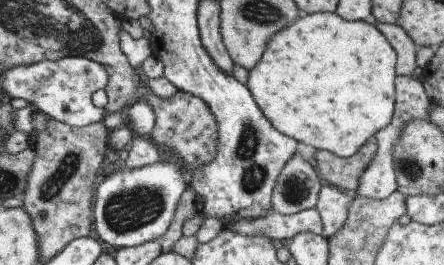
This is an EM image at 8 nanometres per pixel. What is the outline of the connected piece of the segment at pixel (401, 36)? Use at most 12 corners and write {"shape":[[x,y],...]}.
{"shape":[[365,21],[375,26],[395,51],[396,74],[411,76],[417,47],[395,23]]}

